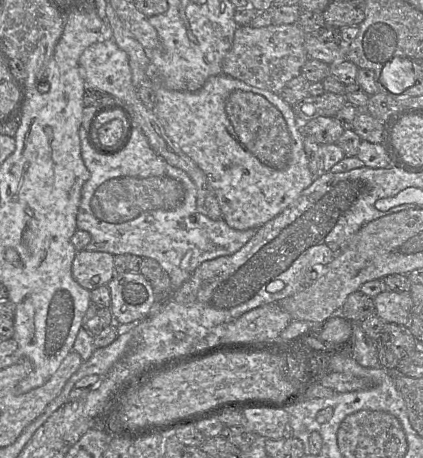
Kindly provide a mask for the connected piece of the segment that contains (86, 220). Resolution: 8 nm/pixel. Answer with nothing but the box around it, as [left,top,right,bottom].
[76,126,257,293]

